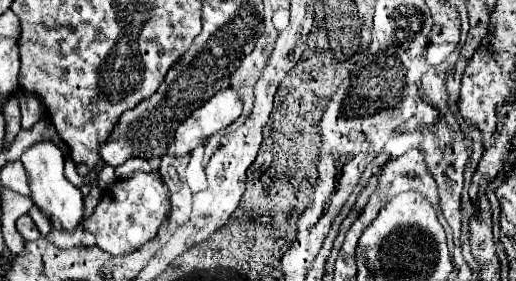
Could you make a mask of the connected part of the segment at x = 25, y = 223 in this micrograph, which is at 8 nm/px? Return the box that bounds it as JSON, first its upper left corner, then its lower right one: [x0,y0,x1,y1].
[16,215,40,241]

